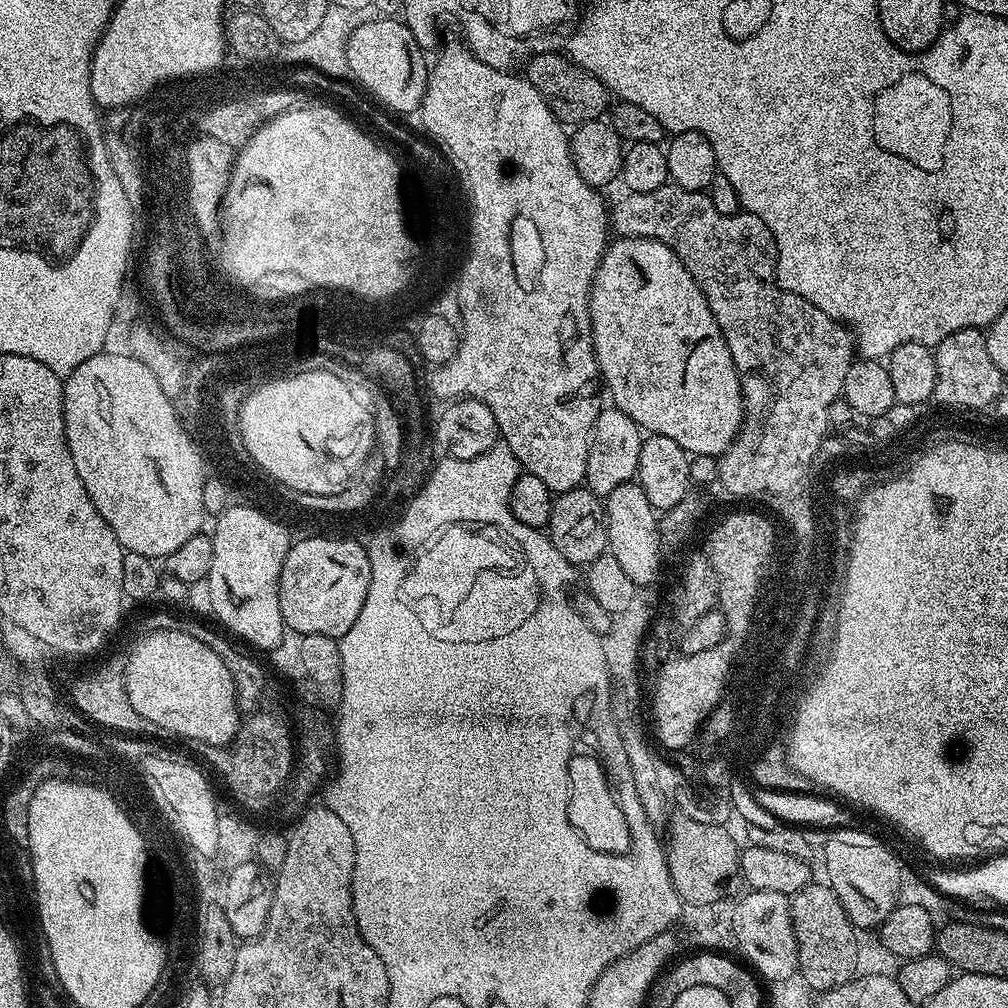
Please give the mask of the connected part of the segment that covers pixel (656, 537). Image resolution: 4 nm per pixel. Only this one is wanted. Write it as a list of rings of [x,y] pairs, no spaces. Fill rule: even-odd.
[[[639,482],[622,484],[610,491],[604,500],[608,523],[608,552],[618,560],[622,569],[636,586],[648,586],[660,568],[660,522],[657,509],[642,490]]]

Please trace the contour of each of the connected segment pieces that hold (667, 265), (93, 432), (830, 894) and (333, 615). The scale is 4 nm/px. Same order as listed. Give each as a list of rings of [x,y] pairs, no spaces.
[[[622,236],[613,239],[604,249],[604,257],[596,267],[596,276],[592,280],[592,296],[588,299],[588,313],[592,319],[592,345],[596,351],[596,361],[600,367],[600,379],[606,392],[612,395],[611,403],[619,408],[643,430],[654,436],[674,438],[682,450],[696,456],[712,456],[718,458],[734,442],[744,421],[744,395],[740,389],[740,371],[734,366],[734,358],[730,354],[730,346],[726,346],[726,338],[720,332],[718,322],[690,270],[684,268],[684,263],[662,242],[654,238],[641,236]]]
[[[96,356],[96,359],[86,358],[86,362],[82,362],[82,366],[78,366],[69,376],[63,377],[64,382],[64,429],[66,430],[66,442],[70,446],[70,458],[74,458],[74,467],[78,469],[78,478],[86,480],[82,482],[82,486],[90,488],[96,494],[106,494],[110,490],[114,490],[114,522],[116,526],[111,526],[114,534],[118,538],[118,542],[124,547],[125,552],[133,552],[134,554],[142,554],[143,556],[151,556],[153,558],[167,558],[174,550],[178,550],[178,546],[182,546],[182,542],[186,542],[186,538],[197,535],[201,531],[200,528],[206,520],[205,510],[200,506],[200,460],[196,460],[196,452],[192,452],[192,439],[184,432],[180,432],[180,426],[176,422],[176,418],[172,415],[172,410],[168,406],[168,401],[164,400],[164,396],[160,396],[160,388],[156,388],[156,380],[152,380],[152,376],[148,376],[148,372],[144,372],[144,368],[140,368],[140,364],[132,364],[132,360],[120,360],[120,356]]]
[[[813,882],[802,886],[802,890],[793,892],[790,899],[792,925],[798,942],[798,970],[802,978],[811,981],[811,985],[817,985],[820,994],[842,986],[848,973],[862,964],[856,925],[846,910],[842,910],[842,902],[838,902],[834,890],[827,883]]]
[[[323,535],[290,550],[283,565],[284,577],[278,586],[278,606],[289,633],[300,632],[301,637],[326,634],[341,638],[350,630],[368,583],[368,562],[363,548],[361,541],[335,540]]]

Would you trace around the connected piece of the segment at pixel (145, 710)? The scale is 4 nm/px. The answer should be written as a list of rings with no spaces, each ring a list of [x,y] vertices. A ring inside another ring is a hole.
[[[168,633],[152,637],[152,640],[142,638],[132,657],[132,666],[129,668],[129,679],[124,684],[126,694],[130,698],[130,706],[138,710],[138,714],[147,716],[152,725],[163,722],[166,728],[176,728],[182,733],[181,740],[197,740],[200,744],[209,746],[228,746],[236,739],[236,734],[242,723],[240,705],[236,703],[234,682],[230,678],[230,670],[210,646],[198,642],[192,633]]]

